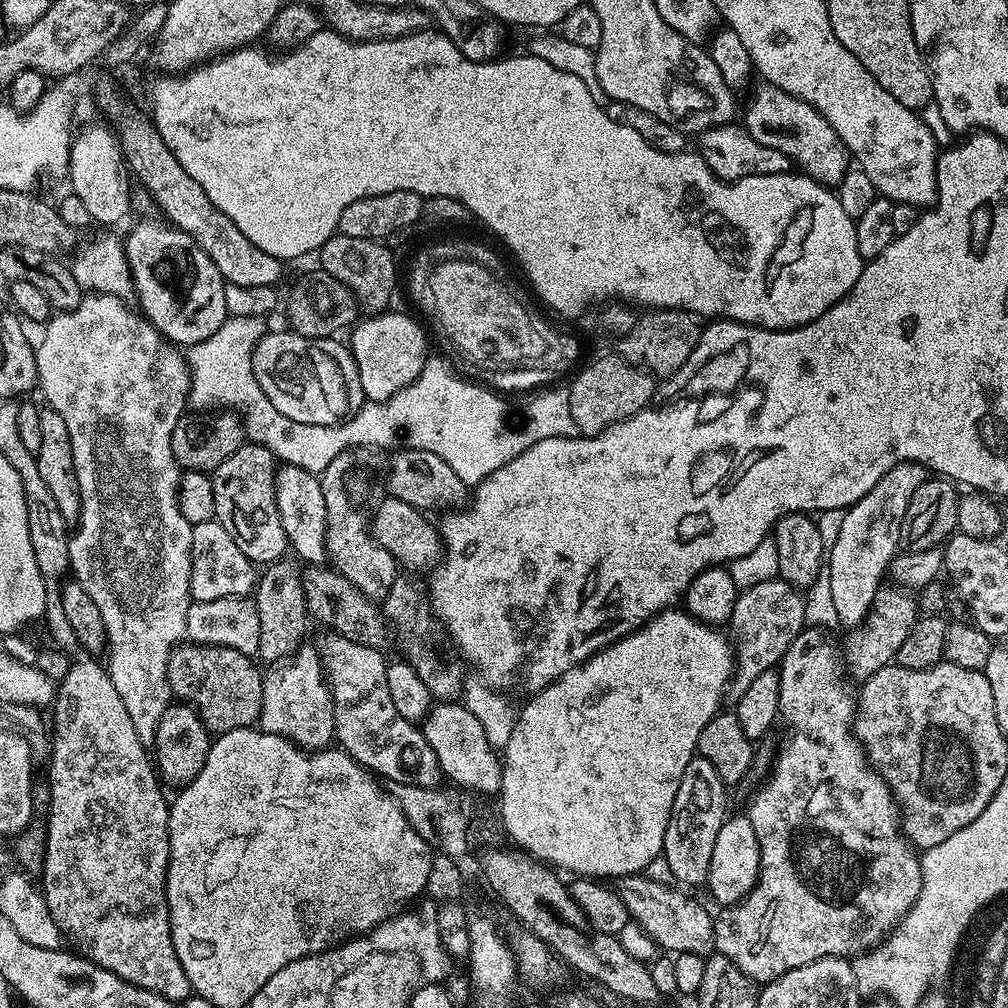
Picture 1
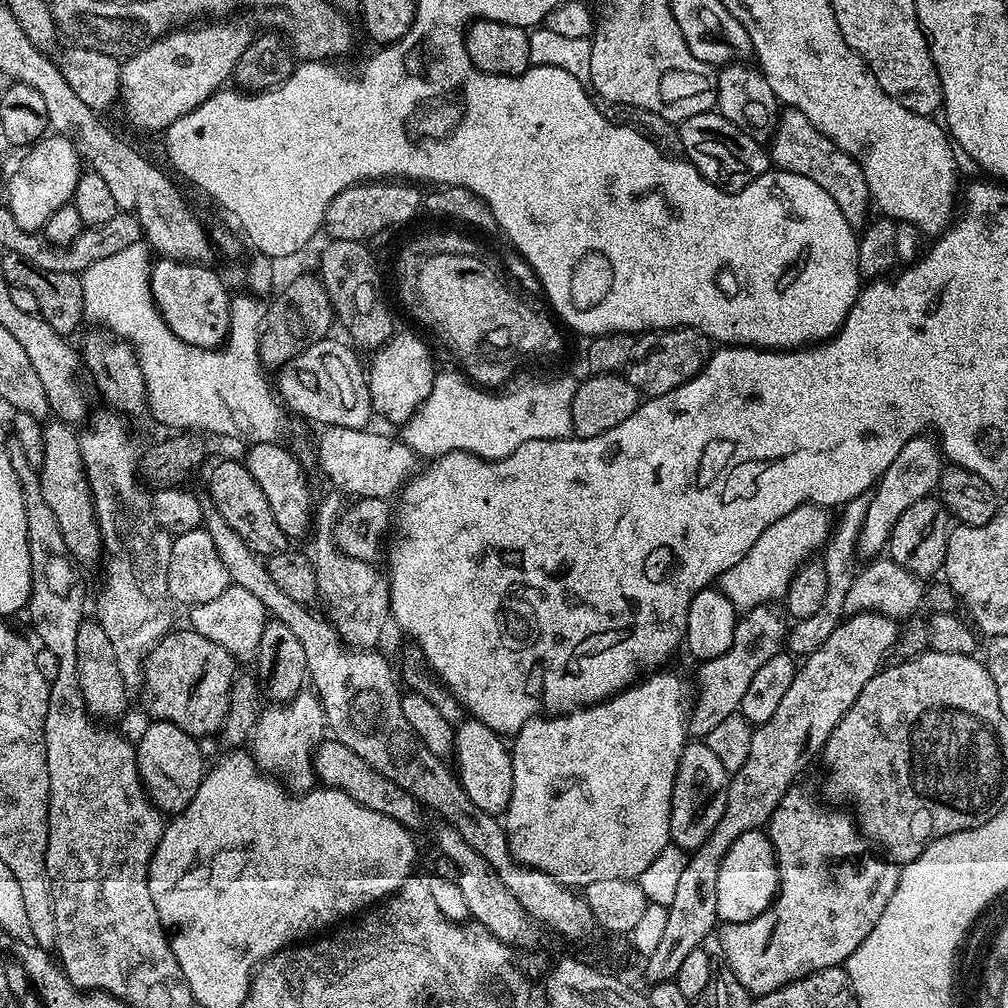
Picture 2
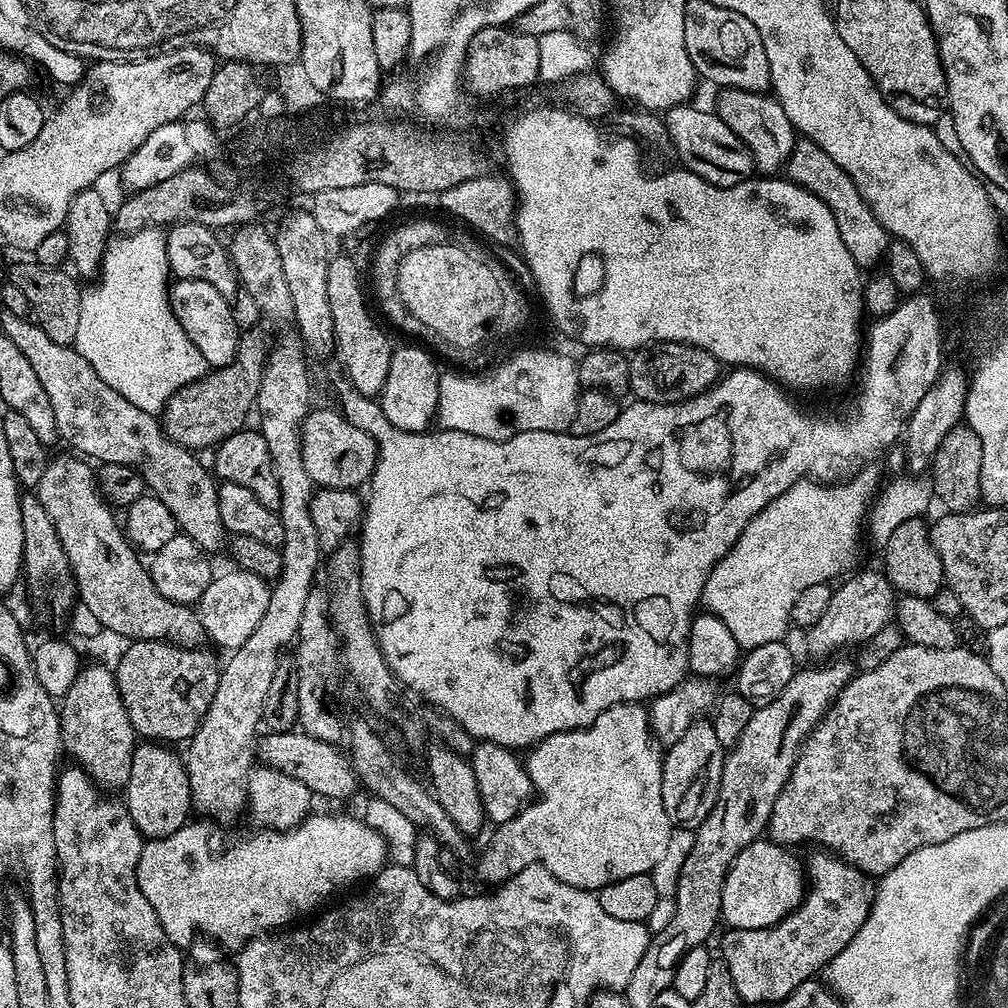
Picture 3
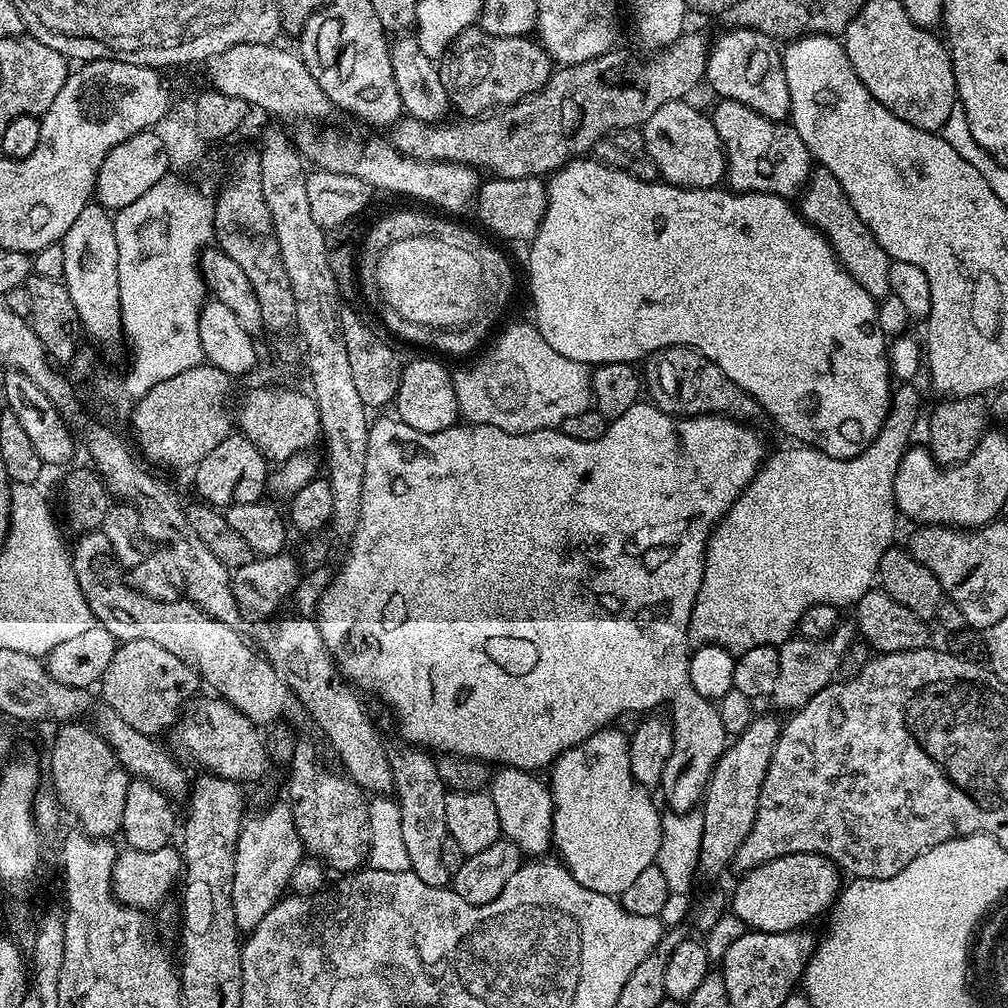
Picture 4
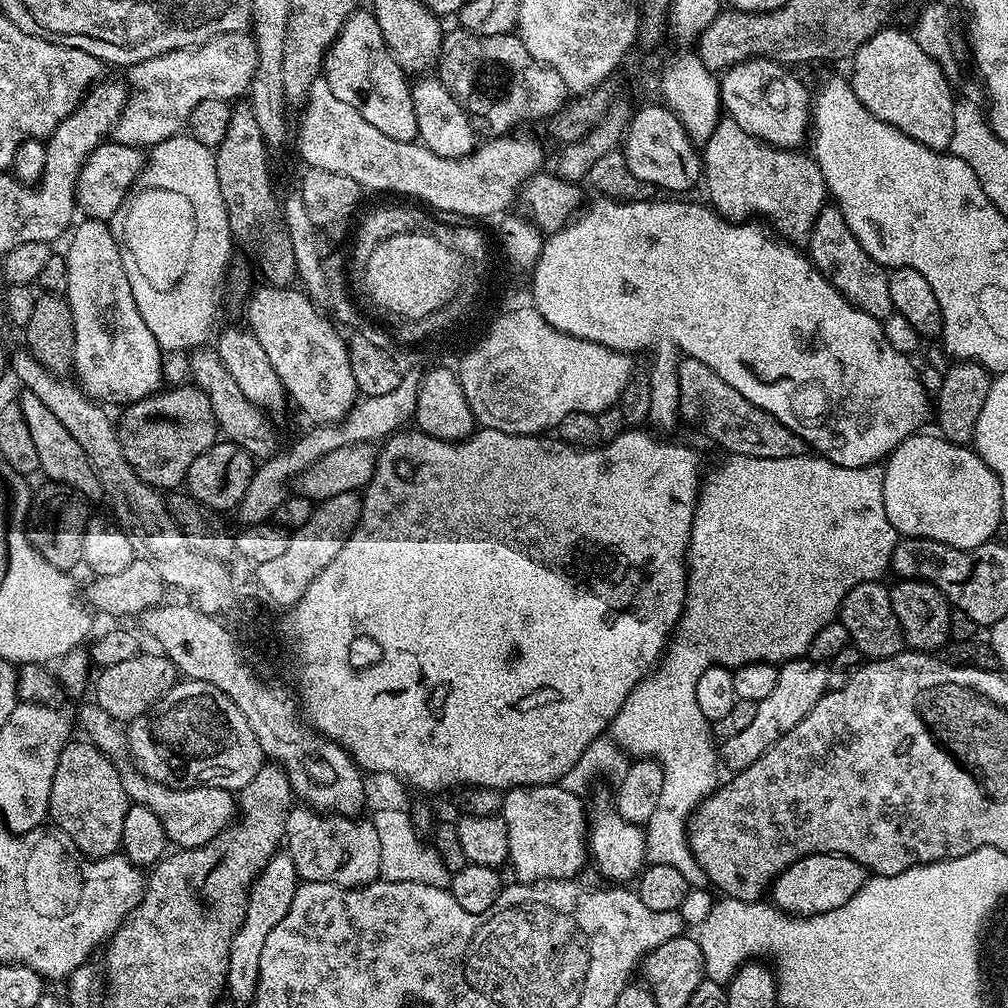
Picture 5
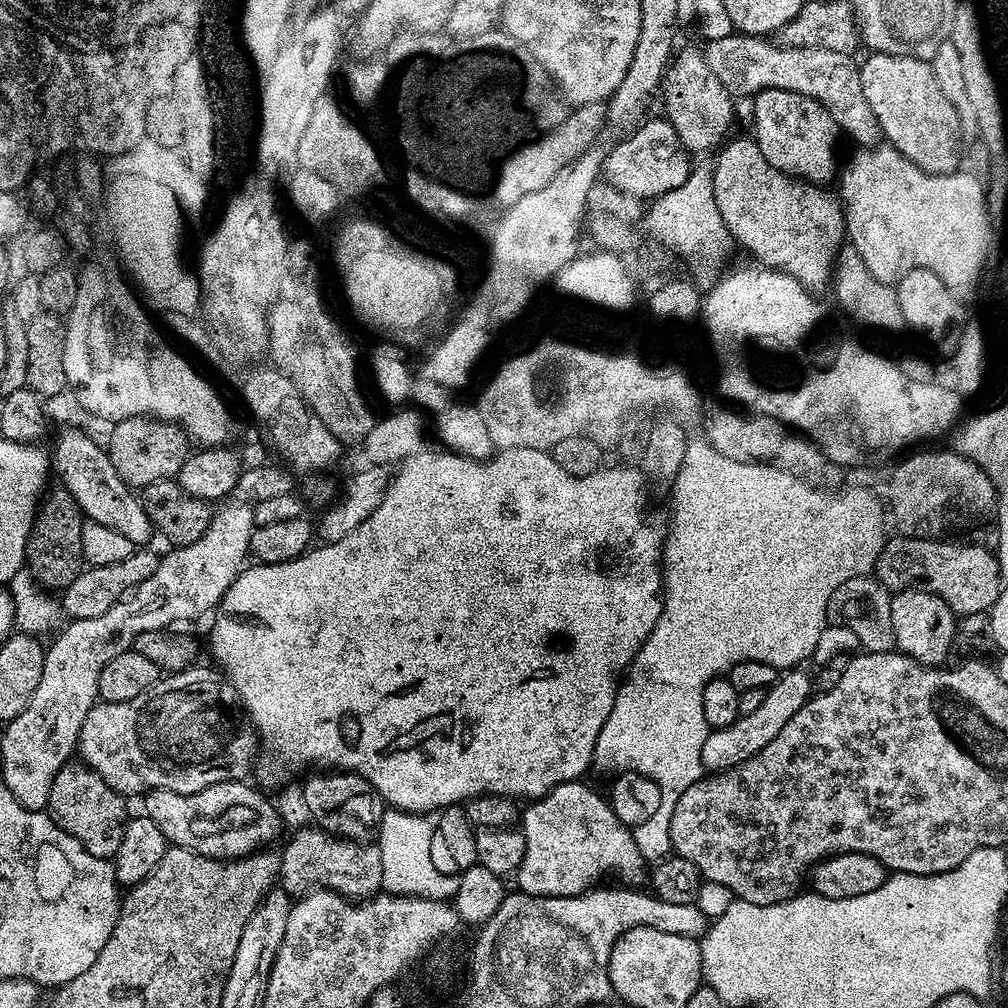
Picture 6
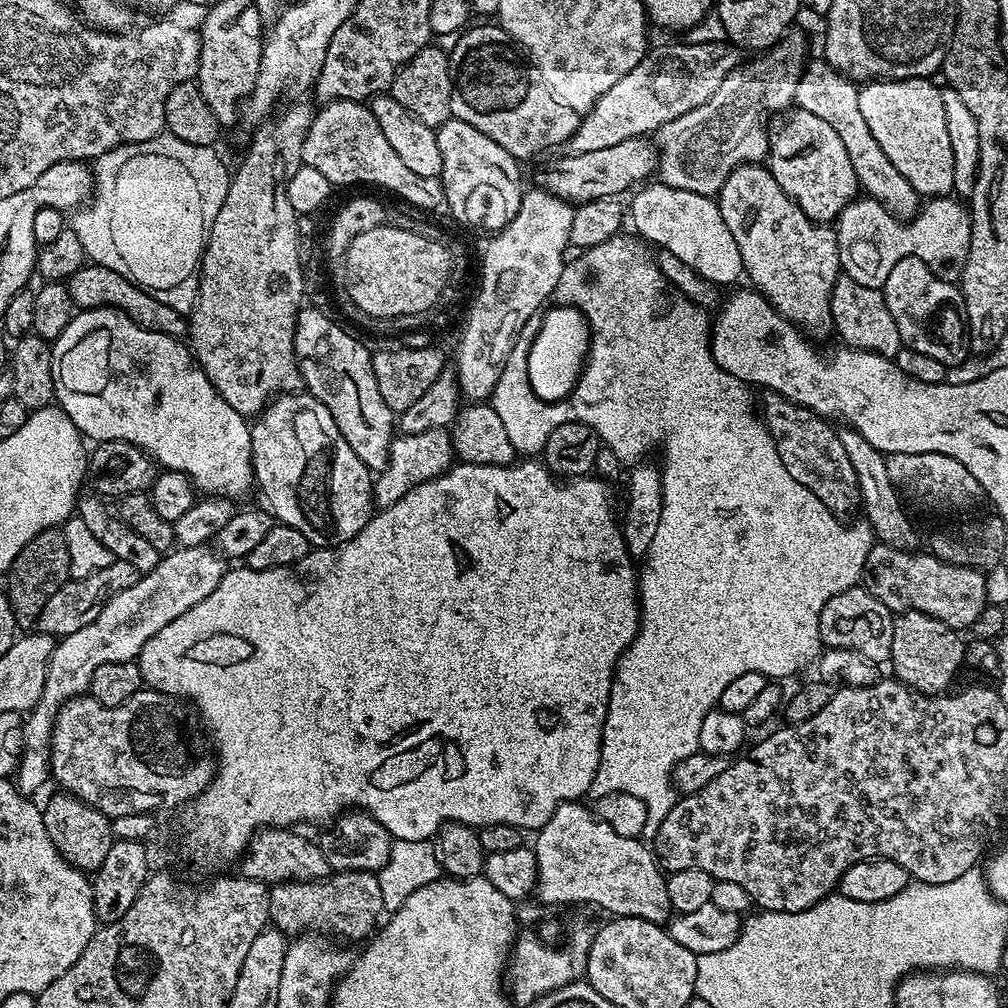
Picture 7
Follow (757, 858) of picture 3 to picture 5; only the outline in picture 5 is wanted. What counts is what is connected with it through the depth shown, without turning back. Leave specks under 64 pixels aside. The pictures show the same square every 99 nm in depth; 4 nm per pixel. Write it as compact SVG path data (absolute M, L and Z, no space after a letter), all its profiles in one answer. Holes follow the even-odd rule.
M814 854L794 862L773 882L770 900L775 907L781 912L787 912L789 916L817 916L830 910L838 910L838 906L846 906L846 902L850 902L850 898L854 898L854 894L862 890L868 879L868 869L854 862L854 858Z

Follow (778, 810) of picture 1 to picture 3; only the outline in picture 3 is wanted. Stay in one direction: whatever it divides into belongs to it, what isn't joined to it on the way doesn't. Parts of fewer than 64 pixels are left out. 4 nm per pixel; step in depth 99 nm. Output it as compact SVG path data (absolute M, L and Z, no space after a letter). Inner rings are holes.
M816 850L813 853L813 856L806 860L806 876L810 883L807 885L805 898L785 920L780 920L773 928L734 928L725 931L722 959L730 970L730 978L734 978L734 990L738 990L745 1005L775 1006L779 1000L786 999L802 982L819 977L827 969L830 961L842 954L842 950L846 950L854 934L862 930L872 904L876 901L877 885L868 873L858 870L839 856L833 856L827 850Z

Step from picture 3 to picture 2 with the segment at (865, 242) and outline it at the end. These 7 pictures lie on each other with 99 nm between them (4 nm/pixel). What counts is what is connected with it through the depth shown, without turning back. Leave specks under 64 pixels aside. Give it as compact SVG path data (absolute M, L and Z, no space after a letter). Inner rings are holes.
M785 107L777 115L776 127L770 139L772 163L779 171L802 174L810 178L810 182L822 186L822 190L826 190L826 194L838 202L838 210L846 214L846 222L850 222L853 228L860 230L868 224L870 197L859 162L849 152L842 151L830 138L826 138L826 134L822 134L822 130L818 130L818 126L814 126L814 122L802 114L802 110Z

